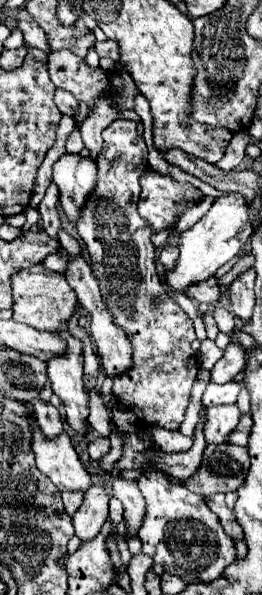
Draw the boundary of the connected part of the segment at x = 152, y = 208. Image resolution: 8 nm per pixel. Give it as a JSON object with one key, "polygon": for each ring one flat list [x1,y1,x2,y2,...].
{"polygon":[[148,166,144,170,144,174,140,176,140,186,142,186,142,192,140,192,140,200,138,200,138,214,148,222,152,232,168,230,170,224,178,222,178,216,182,216,182,212,196,206,204,196,196,186,192,186,188,182,178,182,170,174,162,174,162,172,154,170,152,166]]}

